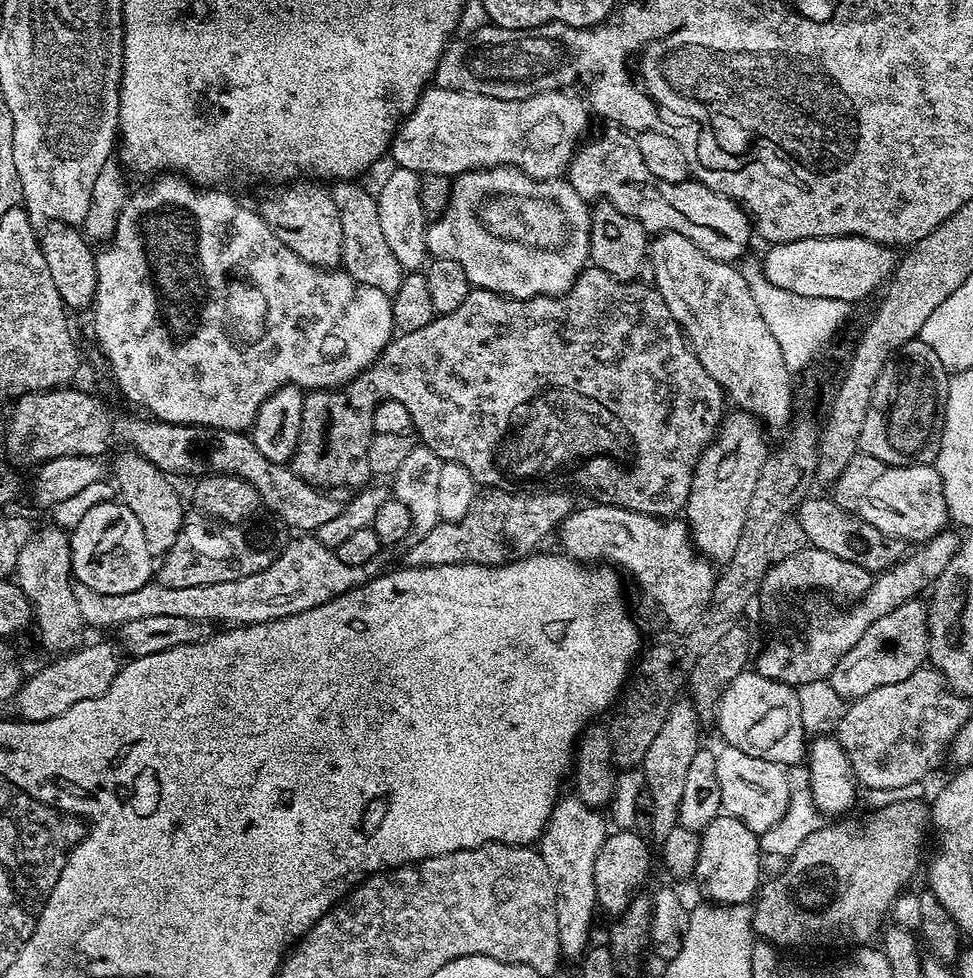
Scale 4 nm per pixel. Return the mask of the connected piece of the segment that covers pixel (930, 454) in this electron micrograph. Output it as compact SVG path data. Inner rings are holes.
M919 338L906 342L897 352L893 352L892 357L884 363L876 390L872 394L872 408L866 414L866 422L862 426L859 451L874 454L878 462L894 468L907 464L932 464L937 449L924 447L933 443L934 433L944 415L949 377L948 369L942 366L942 362L938 362L938 354L934 354L934 350Z

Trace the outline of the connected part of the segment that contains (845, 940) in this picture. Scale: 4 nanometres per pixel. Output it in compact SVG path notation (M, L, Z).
M924 800L895 802L890 806L869 811L869 816L861 824L828 824L814 830L812 834L804 838L802 844L794 851L792 857L784 864L784 873L776 876L773 880L765 879L761 883L751 905L752 910L752 931L759 939L767 940L775 944L781 950L787 948L836 948L839 944L852 944L851 946L864 946L869 943L872 935L879 933L882 928L880 919L889 915L890 909L896 897L905 891L908 879L916 872L920 864L920 851L924 848L924 831L927 833L930 828L930 808Z

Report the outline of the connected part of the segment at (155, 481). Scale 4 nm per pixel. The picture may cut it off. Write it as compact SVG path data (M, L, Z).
M122 452L114 464L114 482L124 506L133 510L142 525L146 544L154 558L163 557L173 546L184 524L186 508L172 486L167 473L139 453Z

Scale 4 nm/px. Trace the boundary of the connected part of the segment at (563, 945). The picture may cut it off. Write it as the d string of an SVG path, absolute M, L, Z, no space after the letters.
M575 794L565 795L557 800L544 833L538 841L540 856L546 862L546 870L550 870L556 883L558 942L560 955L564 958L580 958L588 951L592 919L598 916L594 890L594 858L598 858L598 850L602 850L602 842L606 835L606 820L600 815L597 809L583 804Z

